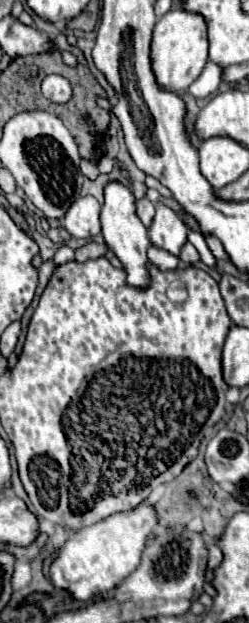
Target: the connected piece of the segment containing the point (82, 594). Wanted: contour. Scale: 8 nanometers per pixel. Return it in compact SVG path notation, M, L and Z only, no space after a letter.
M141 503L131 511L115 513L91 527L73 533L51 563L49 579L53 587L57 591L67 591L73 601L89 601L101 593L111 591L117 583L123 581L123 577L137 569L145 541L155 525L157 515L153 507Z

